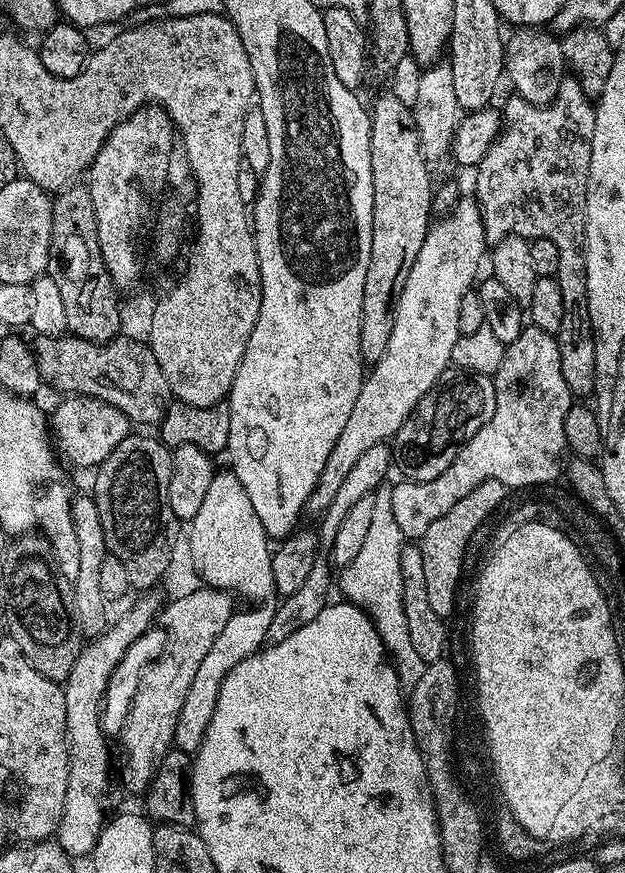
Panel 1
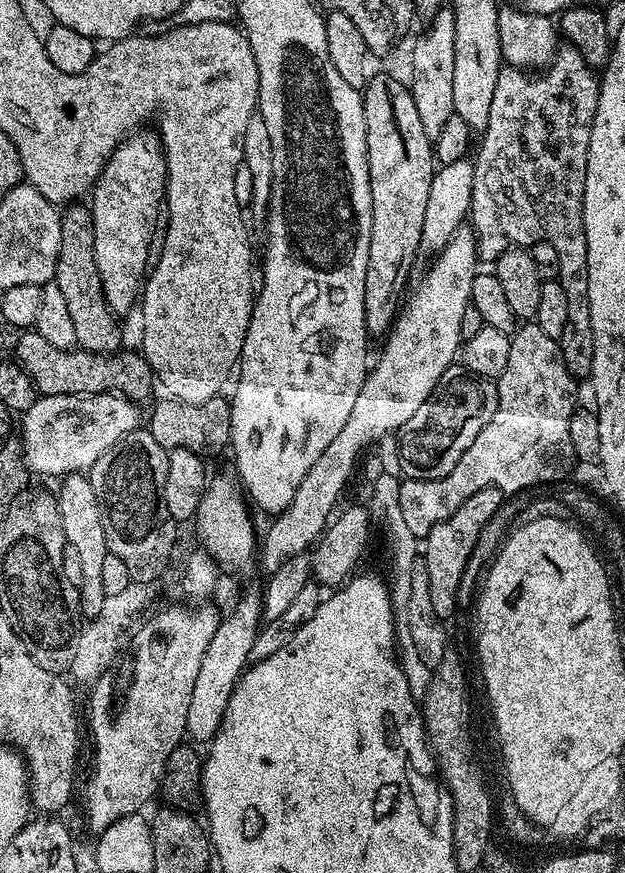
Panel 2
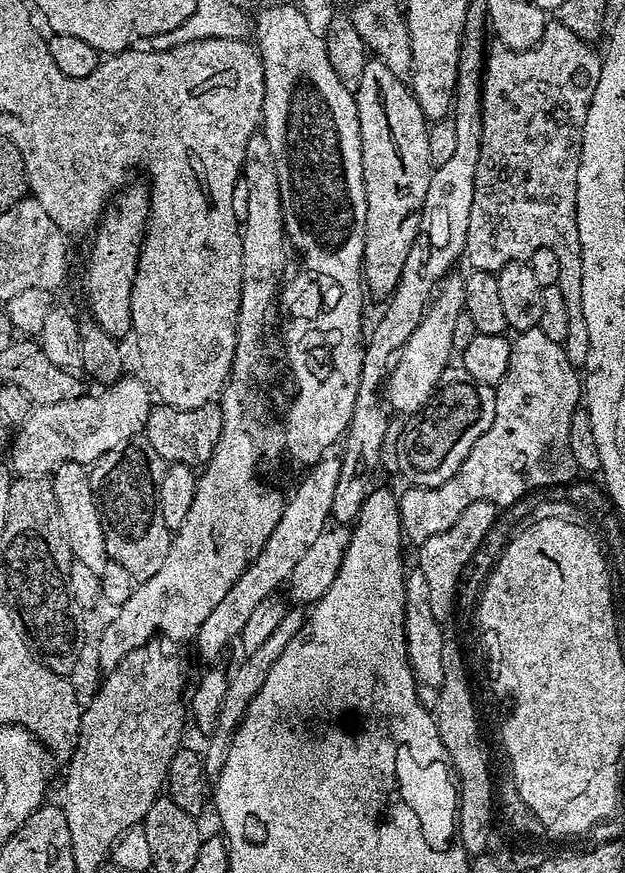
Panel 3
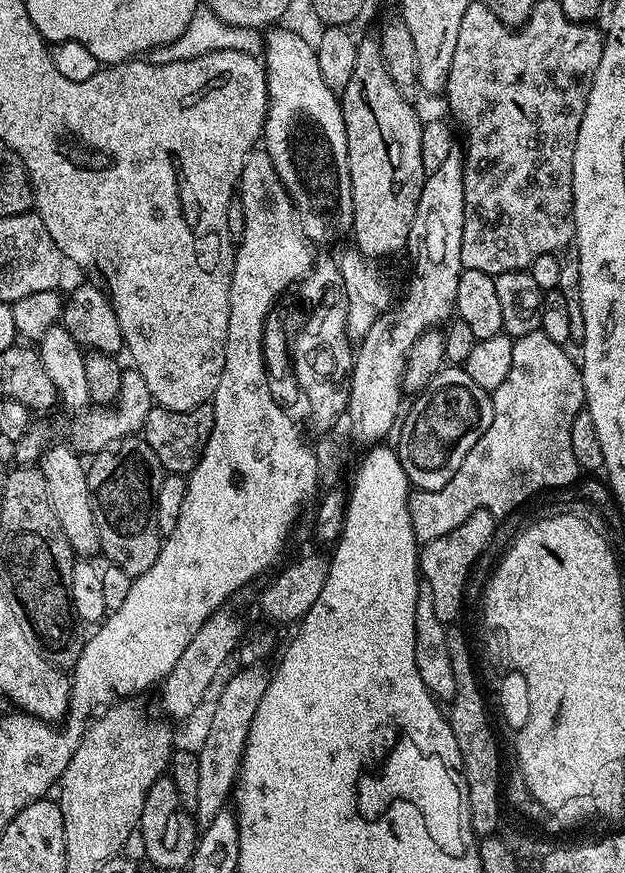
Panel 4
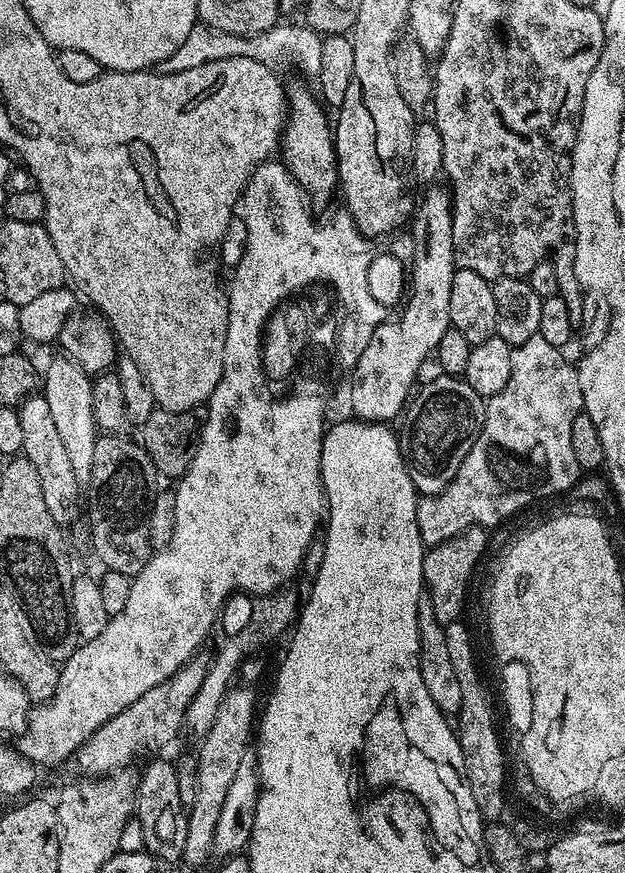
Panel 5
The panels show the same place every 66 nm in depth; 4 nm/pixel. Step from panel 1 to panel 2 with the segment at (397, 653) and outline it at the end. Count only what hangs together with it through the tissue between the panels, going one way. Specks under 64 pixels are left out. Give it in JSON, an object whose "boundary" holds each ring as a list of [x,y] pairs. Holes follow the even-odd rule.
{"boundary":[[[382,472],[374,480],[372,486],[372,505],[375,510],[386,521],[386,528],[390,534],[390,554],[392,556],[392,580],[390,576],[390,593],[393,607],[393,620],[396,630],[396,647],[399,652],[400,668],[406,675],[406,684],[410,689],[410,694],[418,702],[422,702],[429,692],[430,682],[432,681],[433,669],[426,666],[422,662],[422,658],[415,649],[413,640],[411,639],[410,624],[408,616],[408,606],[410,598],[411,577],[413,574],[413,566],[418,562],[420,554],[420,542],[417,536],[407,529],[406,522],[403,521],[402,508],[398,501],[398,490],[400,489],[399,475],[397,473]]]}

